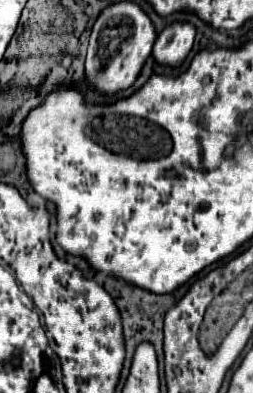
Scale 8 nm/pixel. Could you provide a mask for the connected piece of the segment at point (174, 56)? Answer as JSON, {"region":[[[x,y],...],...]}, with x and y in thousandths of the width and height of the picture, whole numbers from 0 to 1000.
{"region":[[[688,53],[640,74],[609,109],[609,150],[640,165],[711,165],[759,125],[775,69],[743,53]]]}

